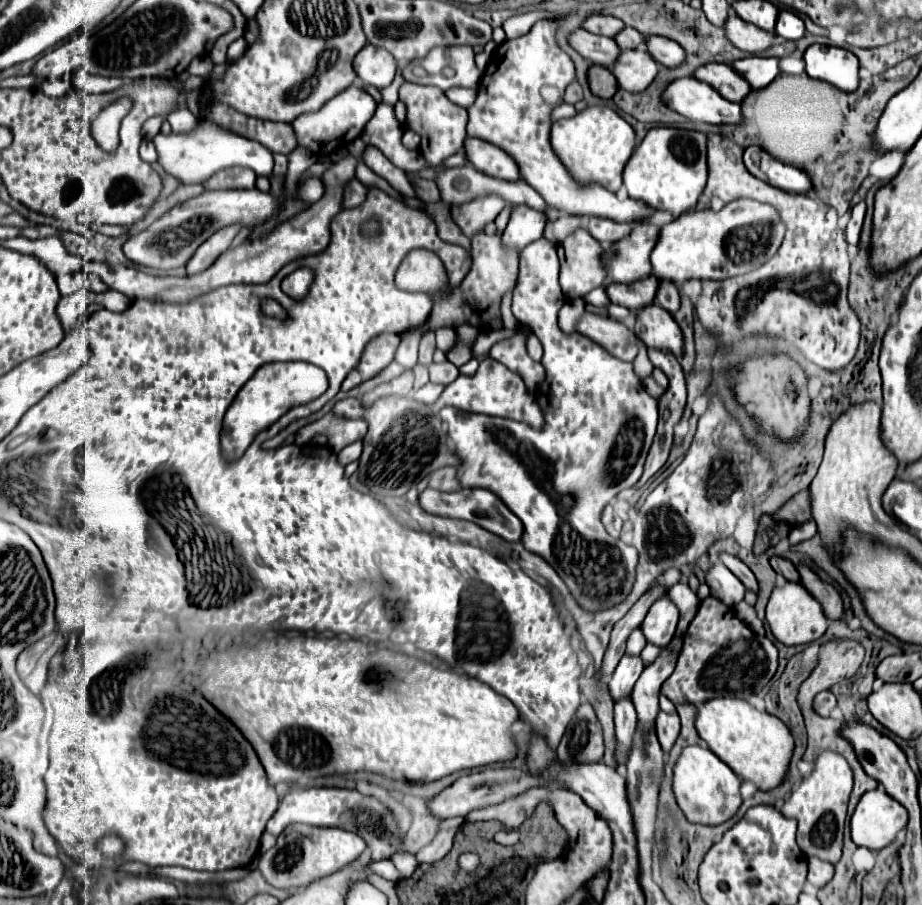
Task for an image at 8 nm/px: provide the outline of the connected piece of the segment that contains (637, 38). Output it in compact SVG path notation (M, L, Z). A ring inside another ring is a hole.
M626 26L624 30L618 32L618 38L616 38L614 42L618 44L620 50L626 50L626 48L638 48L638 44L644 44L644 40L646 40L646 38L644 38L638 30Z

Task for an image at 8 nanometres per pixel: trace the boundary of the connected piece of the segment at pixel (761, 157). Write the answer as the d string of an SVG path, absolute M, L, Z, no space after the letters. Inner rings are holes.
M750 146L744 150L744 164L752 176L764 180L774 188L798 194L812 190L812 182L804 170L778 162L758 146Z

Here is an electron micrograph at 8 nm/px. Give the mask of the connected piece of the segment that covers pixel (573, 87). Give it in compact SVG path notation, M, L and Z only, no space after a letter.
M572 82L572 84L566 88L564 102L568 102L568 104L576 104L578 100L582 100L582 88L580 88L578 82Z

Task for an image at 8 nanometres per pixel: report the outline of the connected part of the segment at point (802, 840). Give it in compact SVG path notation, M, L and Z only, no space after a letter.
M822 752L816 760L814 772L802 780L798 790L784 802L782 814L798 822L798 846L806 856L822 858L836 864L842 856L842 838L848 798L852 792L852 770L848 762L836 752Z

